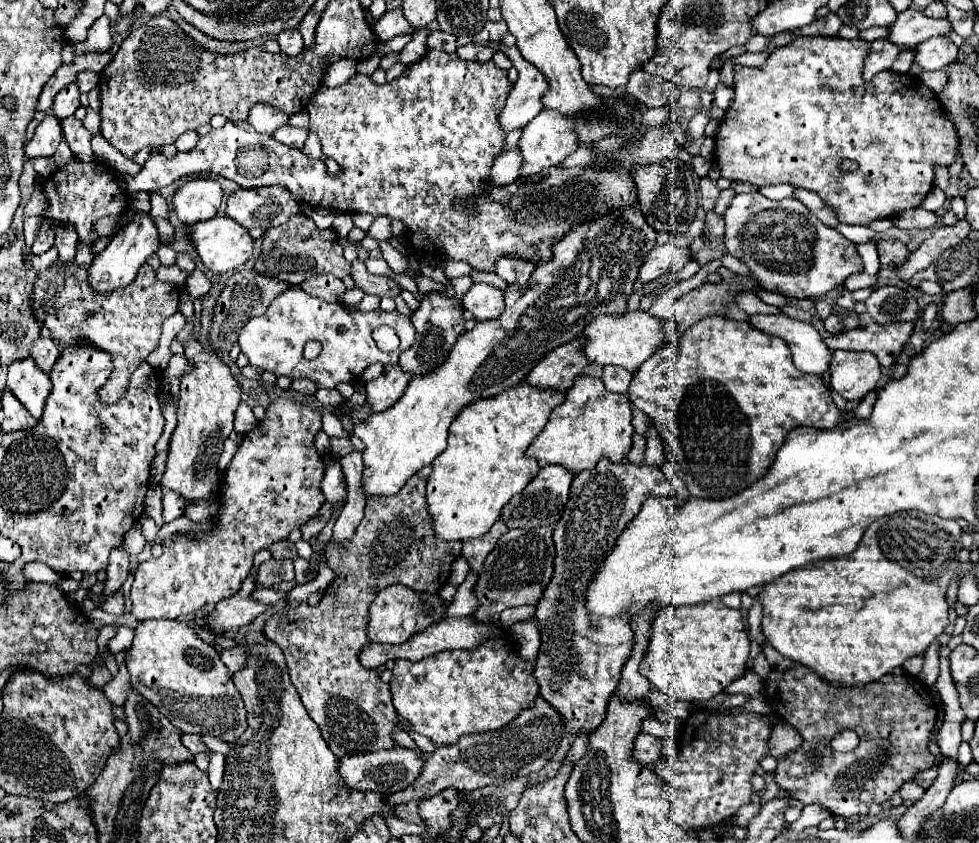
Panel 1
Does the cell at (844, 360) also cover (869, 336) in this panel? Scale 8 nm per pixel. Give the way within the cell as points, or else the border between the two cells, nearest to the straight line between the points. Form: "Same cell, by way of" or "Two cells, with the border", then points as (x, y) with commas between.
Two cells, with the border (833, 352), (837, 350), (870, 352), (878, 358), (878, 361), (880, 362), (881, 366)

